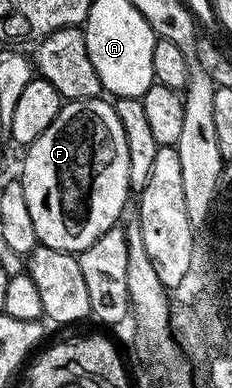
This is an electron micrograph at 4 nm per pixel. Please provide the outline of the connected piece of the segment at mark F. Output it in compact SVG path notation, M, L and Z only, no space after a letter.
M103 97L73 99L64 102L63 108L57 113L57 117L53 117L53 125L49 125L49 129L45 129L45 133L41 133L41 137L37 137L37 141L33 141L26 148L26 151L27 156L23 159L21 182L25 189L25 202L29 205L29 217L33 217L33 229L37 229L37 237L42 246L78 253L89 249L89 245L93 245L93 241L97 241L97 237L101 237L101 233L105 233L120 222L119 214L122 213L123 206L127 203L127 195L130 196L132 190L129 185L129 141L125 141L125 129L121 129L121 120L117 118L114 102Z

